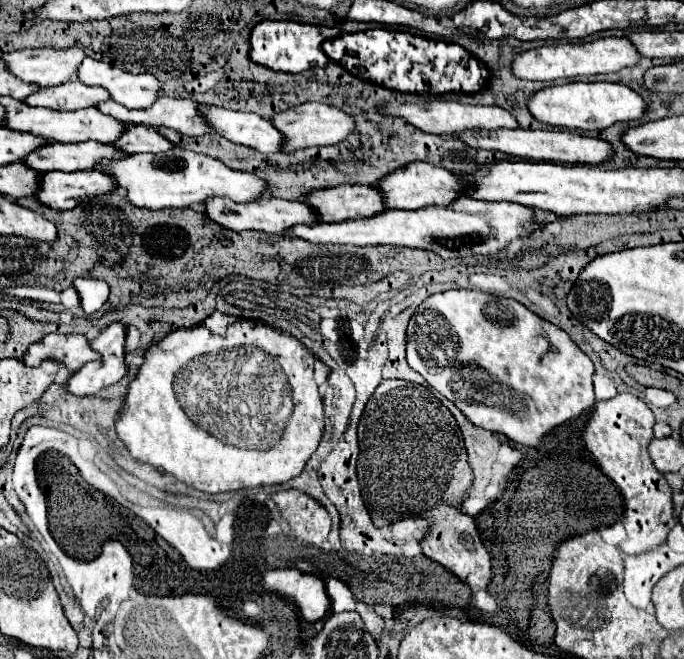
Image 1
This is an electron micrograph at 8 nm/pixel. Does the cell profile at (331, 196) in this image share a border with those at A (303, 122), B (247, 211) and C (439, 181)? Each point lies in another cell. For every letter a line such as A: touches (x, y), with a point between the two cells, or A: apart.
A: apart
B: touches (314, 209)
C: touches (383, 197)

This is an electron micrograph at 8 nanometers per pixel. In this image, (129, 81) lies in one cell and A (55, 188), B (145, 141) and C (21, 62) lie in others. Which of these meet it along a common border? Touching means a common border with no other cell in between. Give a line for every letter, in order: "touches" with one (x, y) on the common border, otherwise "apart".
A: apart
B: apart
C: touches (79, 67)

